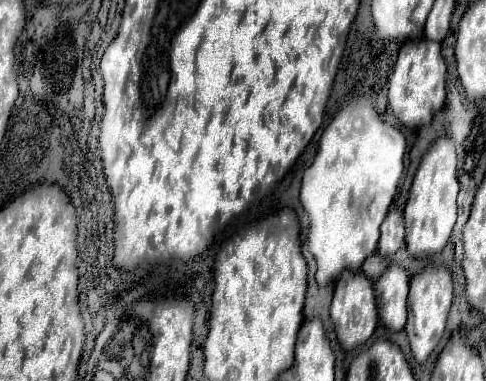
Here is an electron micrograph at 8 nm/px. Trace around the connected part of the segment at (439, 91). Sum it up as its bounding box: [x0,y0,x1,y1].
[387,38,447,128]

